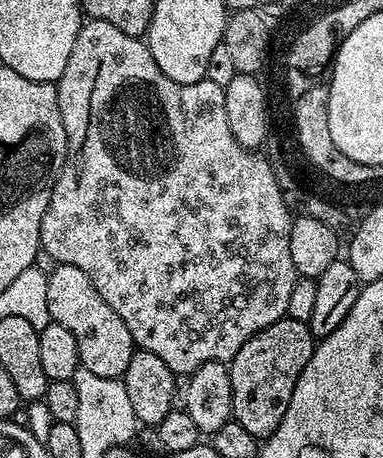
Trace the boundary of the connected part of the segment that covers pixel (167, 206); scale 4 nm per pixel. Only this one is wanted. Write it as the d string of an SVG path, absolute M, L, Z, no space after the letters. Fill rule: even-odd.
M87 19L76 34L68 66L64 66L64 74L56 83L60 118L64 118L66 161L54 184L48 210L44 210L40 226L41 251L45 255L47 252L51 261L84 270L100 298L124 318L124 326L128 326L135 345L141 351L156 354L156 358L161 358L175 374L195 372L204 366L204 362L233 360L248 338L286 316L296 273L292 266L292 250L288 250L292 213L280 189L274 186L273 177L263 164L263 155L240 146L232 135L232 126L228 126L228 106L224 106L225 88L208 79L191 84L172 82L172 78L156 66L156 58L152 58L145 39L124 34L124 30L112 26L112 22L91 19Z

